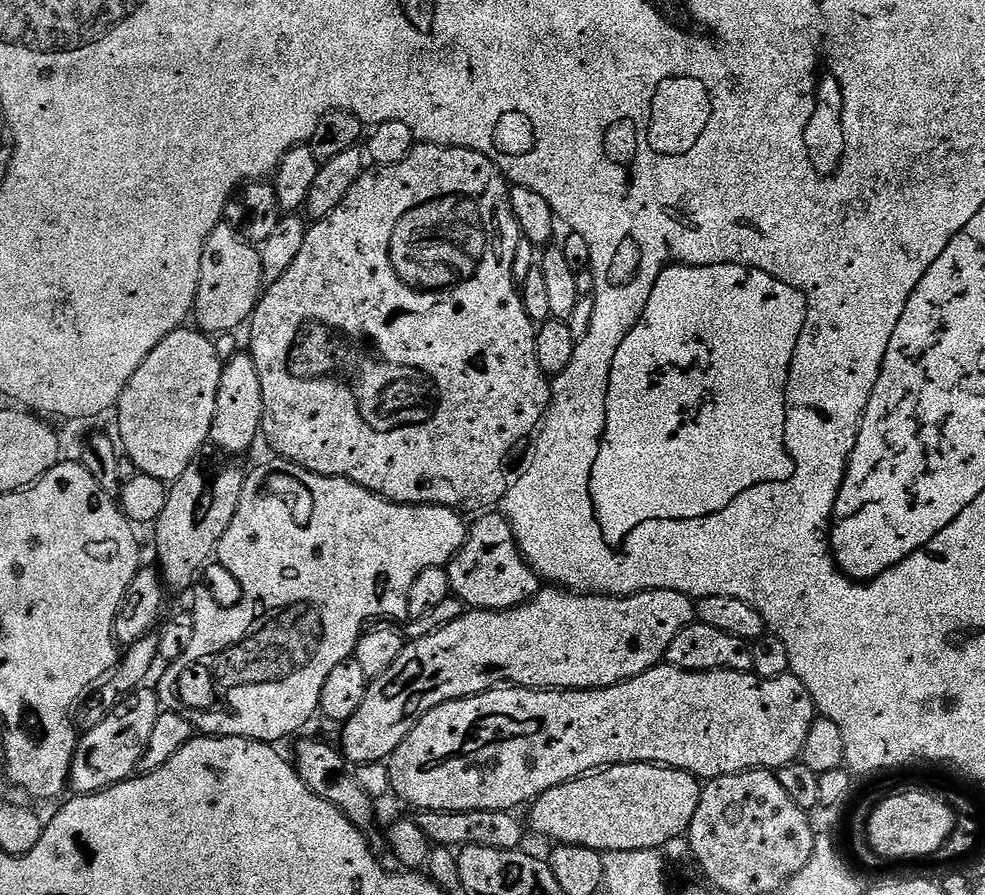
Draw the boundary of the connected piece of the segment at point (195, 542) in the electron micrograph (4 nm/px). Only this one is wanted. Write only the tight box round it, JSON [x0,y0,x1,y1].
[154,464,245,592]

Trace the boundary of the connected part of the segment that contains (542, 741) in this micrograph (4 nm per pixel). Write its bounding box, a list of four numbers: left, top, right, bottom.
[387,662,817,812]

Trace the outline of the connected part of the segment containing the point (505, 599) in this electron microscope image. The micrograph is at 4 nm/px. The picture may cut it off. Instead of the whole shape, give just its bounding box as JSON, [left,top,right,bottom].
[447,510,542,612]

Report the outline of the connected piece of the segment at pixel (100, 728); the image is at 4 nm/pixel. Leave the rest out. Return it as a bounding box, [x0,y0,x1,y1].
[70,686,162,796]

